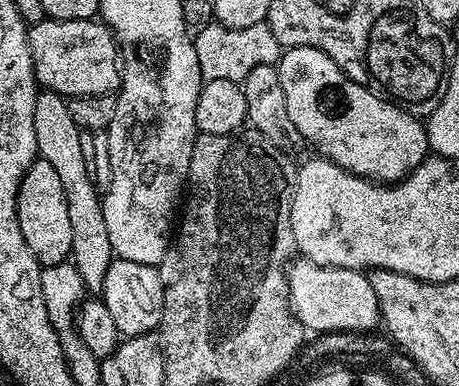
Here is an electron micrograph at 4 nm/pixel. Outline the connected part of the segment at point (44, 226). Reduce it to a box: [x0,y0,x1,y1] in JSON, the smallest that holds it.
[18,158,72,265]

